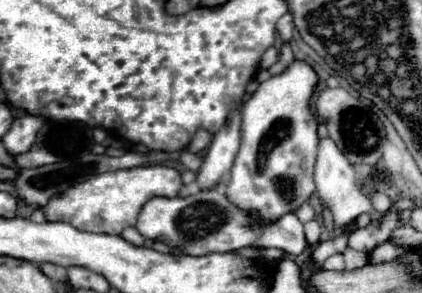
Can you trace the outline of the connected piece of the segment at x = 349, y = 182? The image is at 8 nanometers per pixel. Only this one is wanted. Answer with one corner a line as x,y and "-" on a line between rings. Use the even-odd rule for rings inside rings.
322,138
320,146
318,146
318,160
316,160
316,168
314,168
314,182
316,182
316,194
320,196
320,202
324,206
328,206
334,214
334,224
346,226
352,220
356,220
362,212
368,212
368,198
364,194
360,194
360,190
356,188
356,174
352,164
344,158
344,154
340,152
340,148
332,142
332,138

